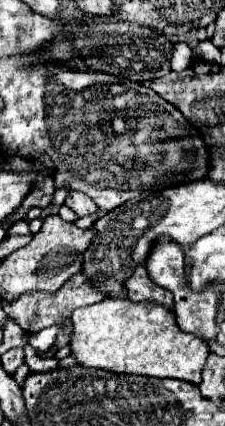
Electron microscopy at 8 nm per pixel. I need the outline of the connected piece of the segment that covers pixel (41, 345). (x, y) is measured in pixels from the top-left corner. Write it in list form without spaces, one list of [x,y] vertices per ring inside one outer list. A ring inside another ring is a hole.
[[[65,319],[65,321],[61,321],[59,325],[53,325],[53,327],[47,327],[47,329],[39,331],[39,333],[35,333],[35,335],[29,335],[29,345],[31,345],[33,349],[37,349],[37,351],[49,351],[49,347],[51,347],[53,341],[55,341],[55,335],[57,335],[59,331],[71,329],[71,327],[73,327],[71,319]]]

